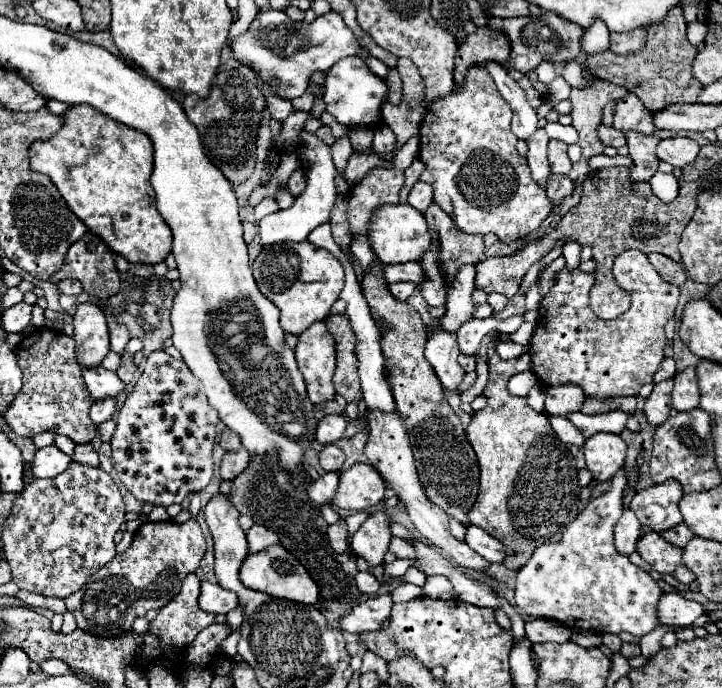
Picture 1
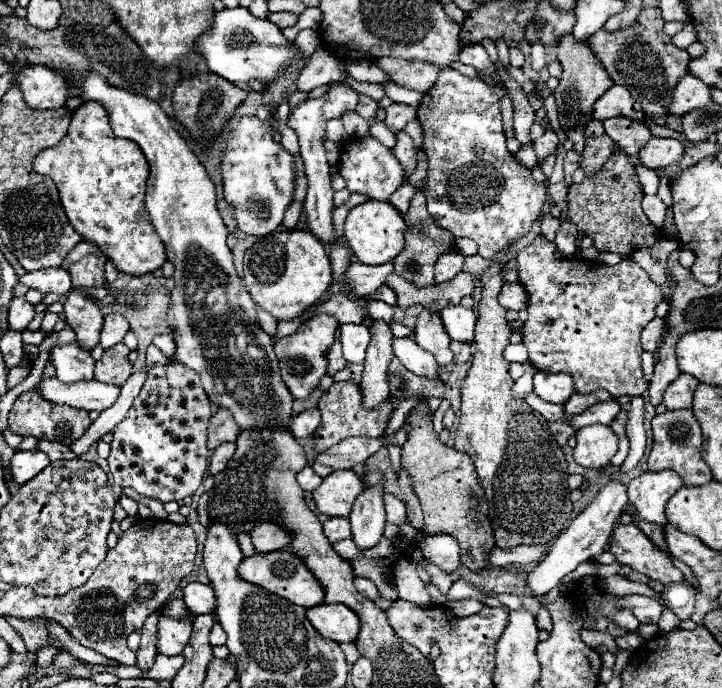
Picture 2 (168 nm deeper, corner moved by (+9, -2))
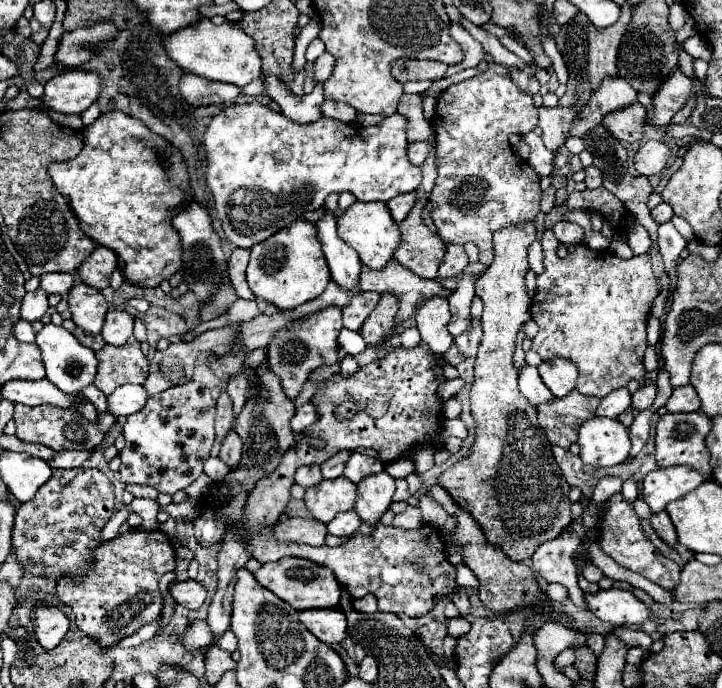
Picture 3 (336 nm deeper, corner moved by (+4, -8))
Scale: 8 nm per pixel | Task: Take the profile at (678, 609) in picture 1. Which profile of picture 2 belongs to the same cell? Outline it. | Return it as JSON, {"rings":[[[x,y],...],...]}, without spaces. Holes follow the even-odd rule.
{"rings":[[[624,596],[624,600],[620,600],[620,604],[632,608],[636,612],[636,618],[640,620],[640,624],[658,624],[662,612],[664,612],[664,604],[658,602],[656,598],[648,598],[648,596]]]}

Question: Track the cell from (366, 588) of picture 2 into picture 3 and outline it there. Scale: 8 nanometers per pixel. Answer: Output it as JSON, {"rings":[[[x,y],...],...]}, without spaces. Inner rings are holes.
{"rings":[[[367,594],[367,596],[359,598],[359,600],[353,600],[353,608],[371,614],[371,612],[377,612],[377,600],[375,600],[373,594]]]}

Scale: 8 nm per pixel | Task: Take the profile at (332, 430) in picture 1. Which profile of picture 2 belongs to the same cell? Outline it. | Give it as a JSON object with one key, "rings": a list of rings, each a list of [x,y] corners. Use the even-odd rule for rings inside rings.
{"rings":[[[308,410],[308,412],[294,416],[290,430],[296,438],[310,438],[314,436],[318,424],[320,424],[320,410]]]}

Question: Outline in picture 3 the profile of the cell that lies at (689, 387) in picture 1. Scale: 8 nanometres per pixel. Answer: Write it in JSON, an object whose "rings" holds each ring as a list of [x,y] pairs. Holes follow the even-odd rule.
{"rings":[[[687,384],[687,386],[681,386],[681,388],[673,390],[673,396],[669,398],[665,408],[669,412],[699,412],[701,402],[699,402],[699,396],[693,390],[693,386]]]}

